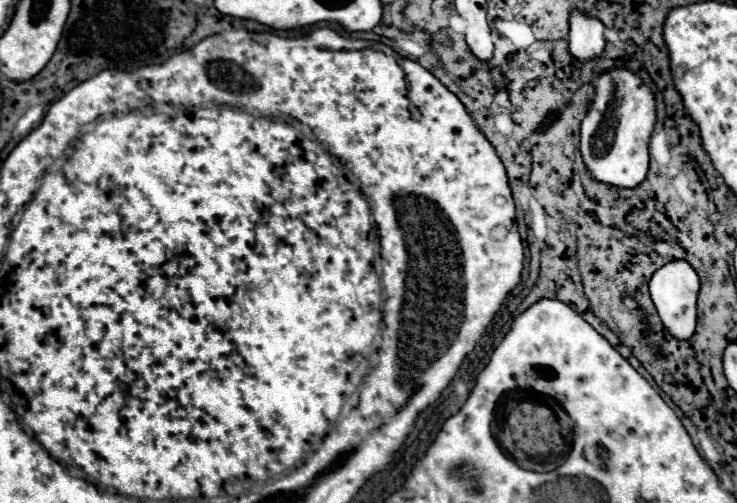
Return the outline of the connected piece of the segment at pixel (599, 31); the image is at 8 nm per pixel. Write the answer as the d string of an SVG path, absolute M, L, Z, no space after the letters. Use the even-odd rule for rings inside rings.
M581 11L571 13L569 53L579 63L593 61L605 51L605 25L595 17L587 17Z

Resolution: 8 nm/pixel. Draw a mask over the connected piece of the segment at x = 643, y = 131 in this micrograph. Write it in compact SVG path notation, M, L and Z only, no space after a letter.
M629 69L605 71L595 85L595 99L581 123L581 155L599 183L633 189L649 169L649 139L655 127L655 99L647 85Z

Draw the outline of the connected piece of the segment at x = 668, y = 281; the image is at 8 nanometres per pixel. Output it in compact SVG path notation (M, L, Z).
M671 261L657 269L649 281L651 301L661 317L663 327L669 335L679 341L687 341L695 333L695 311L697 311L697 293L699 293L699 277L687 261Z

